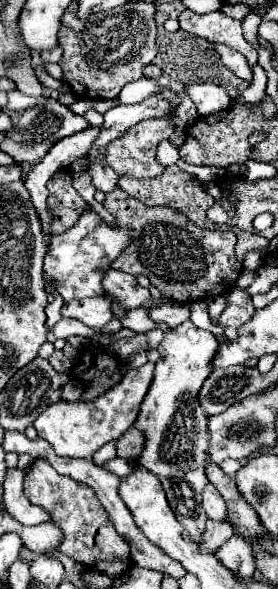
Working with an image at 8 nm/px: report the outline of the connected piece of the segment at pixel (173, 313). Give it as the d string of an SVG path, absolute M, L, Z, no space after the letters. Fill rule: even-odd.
M169 301L169 305L163 305L161 309L149 309L149 313L153 321L165 321L169 327L175 327L177 323L189 319L189 303Z

